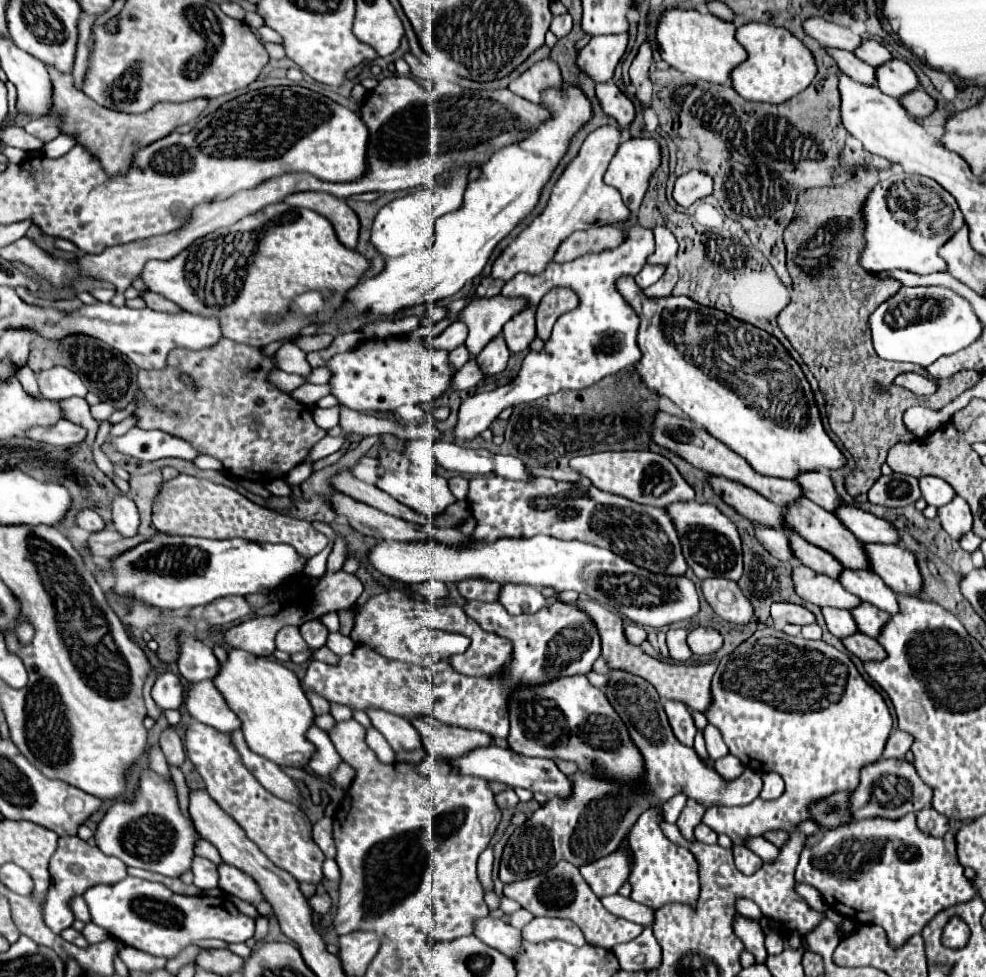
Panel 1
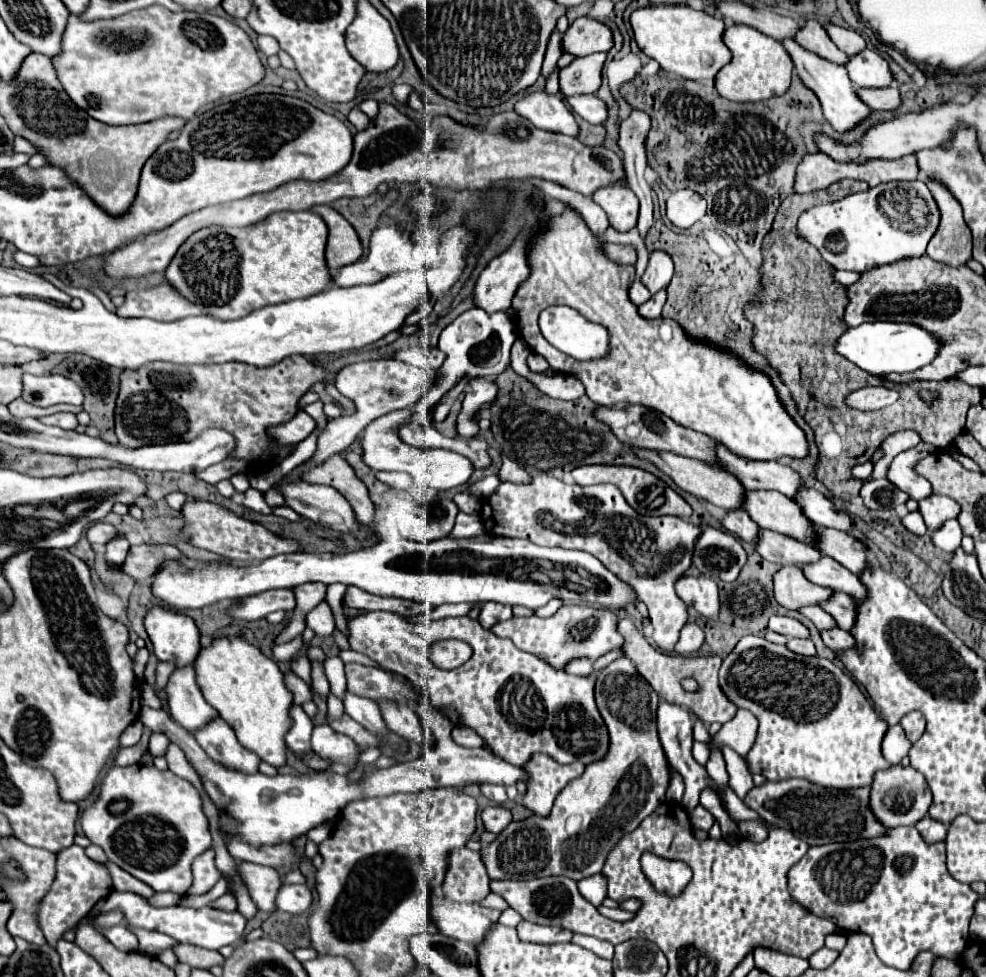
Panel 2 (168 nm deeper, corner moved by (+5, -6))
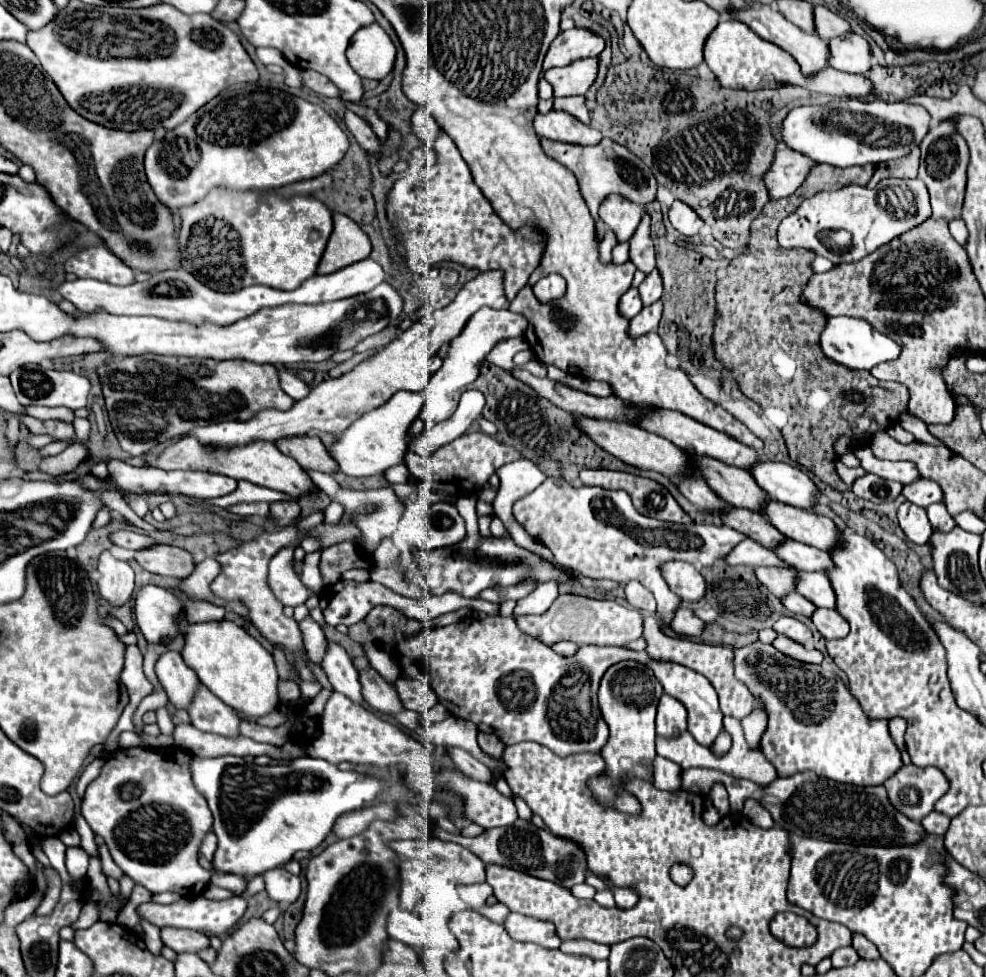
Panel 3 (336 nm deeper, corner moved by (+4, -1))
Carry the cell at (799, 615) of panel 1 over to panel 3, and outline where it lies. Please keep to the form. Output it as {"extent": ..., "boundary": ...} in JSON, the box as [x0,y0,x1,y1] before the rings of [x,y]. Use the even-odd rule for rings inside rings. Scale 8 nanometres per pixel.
{"extent":[773,616,811,646],"boundary":[[[787,616],[779,618],[779,622],[775,622],[773,630],[777,634],[783,634],[783,636],[803,644],[803,646],[811,646],[811,630],[803,622],[799,622],[795,618],[787,618]]]}

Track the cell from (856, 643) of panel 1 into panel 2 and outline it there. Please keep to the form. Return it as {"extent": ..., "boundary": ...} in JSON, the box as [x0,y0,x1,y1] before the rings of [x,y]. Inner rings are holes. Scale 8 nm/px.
{"extent":[822,629,856,651],"boundary":[[[830,629],[830,631],[822,631],[822,641],[826,643],[826,647],[834,649],[834,651],[846,651],[856,647],[856,639],[842,629]]]}

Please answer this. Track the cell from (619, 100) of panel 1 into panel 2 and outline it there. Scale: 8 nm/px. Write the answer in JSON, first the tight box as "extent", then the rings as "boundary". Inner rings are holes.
{"extent":[568,95,608,125],"boundary":[[[572,95],[568,97],[572,109],[592,125],[602,125],[608,119],[608,105],[596,95]]]}

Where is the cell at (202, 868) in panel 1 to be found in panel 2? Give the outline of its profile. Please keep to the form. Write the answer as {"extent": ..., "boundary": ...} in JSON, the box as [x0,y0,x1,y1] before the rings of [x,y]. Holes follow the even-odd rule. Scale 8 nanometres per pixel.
{"extent":[188,849,222,895],"boundary":[[[208,849],[192,863],[192,887],[188,889],[188,895],[202,895],[214,887],[214,883],[222,877],[220,871],[214,865],[214,851]]]}

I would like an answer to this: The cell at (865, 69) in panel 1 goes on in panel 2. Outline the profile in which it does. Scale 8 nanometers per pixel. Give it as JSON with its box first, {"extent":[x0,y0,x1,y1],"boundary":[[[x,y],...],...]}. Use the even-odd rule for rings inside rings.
{"extent":[798,21,848,65],"boundary":[[[806,21],[802,25],[802,31],[798,31],[798,45],[806,47],[808,51],[814,51],[818,57],[836,63],[836,65],[846,65],[848,63],[848,55],[842,53],[828,37],[826,29],[818,23],[818,21]]]}

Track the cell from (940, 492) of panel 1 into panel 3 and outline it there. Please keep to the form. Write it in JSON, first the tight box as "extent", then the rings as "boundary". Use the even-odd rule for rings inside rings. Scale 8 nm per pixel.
{"extent":[853,446,919,484],"boundary":[[[859,446],[853,452],[869,474],[877,474],[887,480],[897,480],[901,484],[911,484],[915,478],[919,478],[919,472],[915,470],[913,462],[889,462],[889,460],[879,460],[873,456],[869,446]]]}

